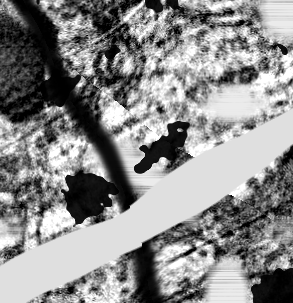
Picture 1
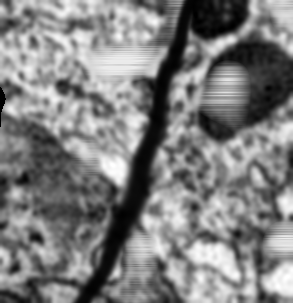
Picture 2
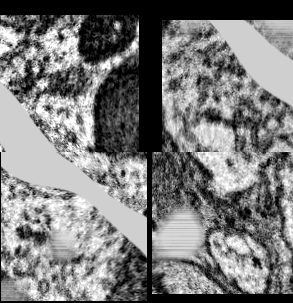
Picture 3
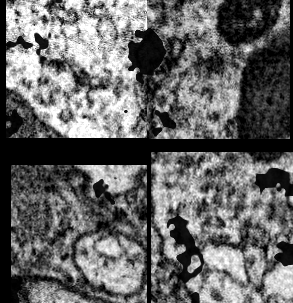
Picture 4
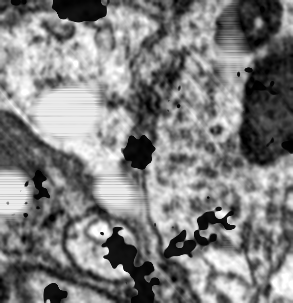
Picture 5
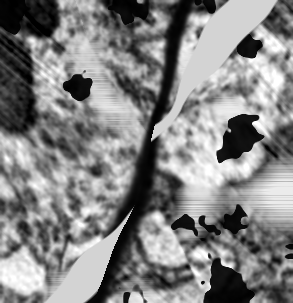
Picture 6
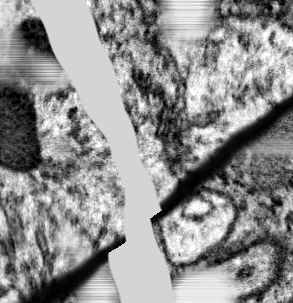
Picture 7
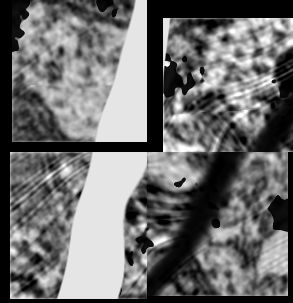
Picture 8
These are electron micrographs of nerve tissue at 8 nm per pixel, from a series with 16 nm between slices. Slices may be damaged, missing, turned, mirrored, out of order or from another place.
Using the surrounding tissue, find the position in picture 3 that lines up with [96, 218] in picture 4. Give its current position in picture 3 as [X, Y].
[224, 215]

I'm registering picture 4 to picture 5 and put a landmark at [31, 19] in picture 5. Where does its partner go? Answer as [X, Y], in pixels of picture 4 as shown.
[36, 0]

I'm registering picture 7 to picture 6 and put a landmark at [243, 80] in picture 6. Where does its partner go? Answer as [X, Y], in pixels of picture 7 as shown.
[259, 78]

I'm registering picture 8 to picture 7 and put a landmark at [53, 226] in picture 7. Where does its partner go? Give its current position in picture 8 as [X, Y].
[247, 175]

